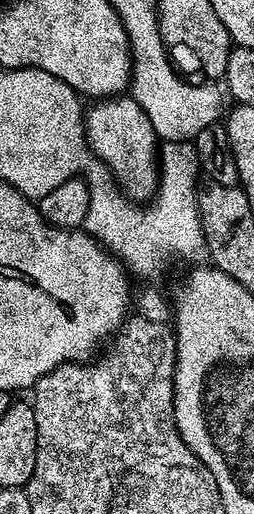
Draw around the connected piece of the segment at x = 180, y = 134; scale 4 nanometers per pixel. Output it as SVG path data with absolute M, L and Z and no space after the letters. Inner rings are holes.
M131 58L131 65L131 96L149 116L155 135L160 141L192 141L202 128L222 119L223 98L225 99L222 89L208 90L206 83L192 83L188 79L183 86L151 86L151 74L143 74L139 58Z

